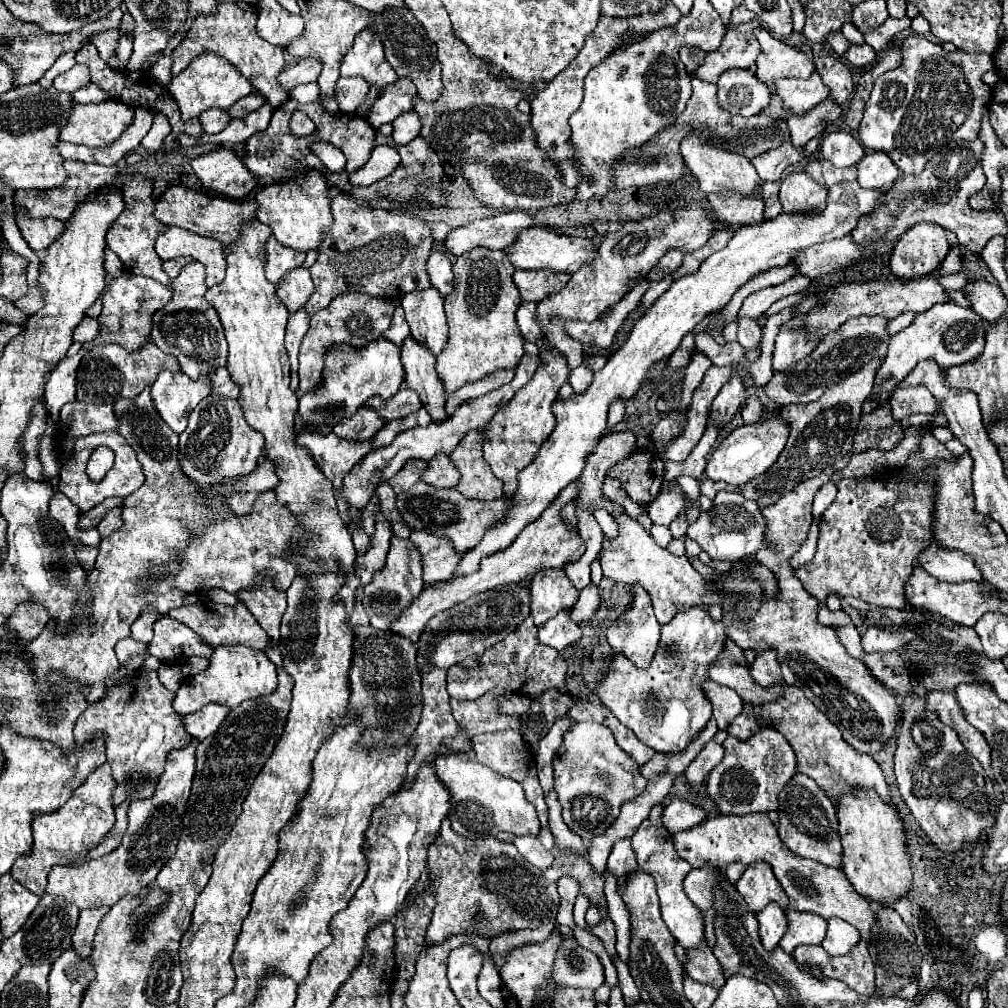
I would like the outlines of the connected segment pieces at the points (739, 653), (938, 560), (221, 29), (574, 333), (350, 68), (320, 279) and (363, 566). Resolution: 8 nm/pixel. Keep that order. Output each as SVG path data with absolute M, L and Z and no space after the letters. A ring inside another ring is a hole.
M727 639L723 653L719 655L717 663L709 669L709 677L719 685L737 691L737 695L745 703L753 703L753 707L761 707L783 695L783 685L761 687L759 683L755 683L749 667L751 665L745 659L745 651L737 647L731 639Z
M933 543L925 547L919 553L919 561L923 569L933 575L935 579L941 579L945 583L965 583L965 581L983 581L981 571L977 571L977 565L969 555L963 551L949 551L941 549L939 543Z
M231 1L219 3L217 11L211 15L197 15L197 19L193 21L193 27L185 33L181 45L171 55L173 57L171 73L173 75L181 73L201 53L215 53L217 57L225 57L231 65L235 65L241 71L241 75L253 87L257 87L261 95L269 99L273 107L281 107L289 99L289 93L291 93L291 91L285 91L285 87L277 87L277 75L287 67L287 61L281 47L271 45L269 41L257 35L255 23L257 23L257 13L245 11L237 3L231 3Z
M639 281L637 287L633 287L633 291L629 291L627 297L623 297L621 301L610 308L609 314L602 314L603 321L600 318L593 323L567 323L567 333L575 339L579 339L581 343L595 343L601 349L609 347L613 343L613 335L617 333L617 329L623 325L625 317L637 307L637 303L641 301L643 293L649 289L649 281Z
M363 29L355 37L353 47L343 55L341 75L361 75L365 81L375 83L379 87L385 87L397 79L393 67L385 61L381 41L371 29Z
M345 191L333 195L331 211L333 227L325 231L325 239L317 249L319 257L311 267L315 291L303 307L309 315L325 309L335 295L345 291L401 299L405 293L431 287L425 259L433 247L433 237L431 227L427 227L421 217L411 215L409 209L377 209L357 205L357 199Z
M375 509L375 533L371 535L373 543L369 545L369 551L365 555L357 555L355 559L355 577L361 579L361 585L367 585L369 579L381 567L385 567L385 557L389 551L389 539L391 539L391 523L381 515L379 509Z

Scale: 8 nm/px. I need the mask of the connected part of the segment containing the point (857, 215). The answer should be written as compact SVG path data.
M857 181L835 183L829 187L825 211L815 211L815 215L779 213L775 219L757 223L757 227L739 227L729 245L707 257L697 273L675 279L669 291L665 291L647 309L645 317L639 319L641 323L635 323L627 343L615 355L611 355L609 363L601 371L595 373L591 387L581 395L575 393L565 401L555 401L553 415L557 419L557 427L541 445L533 463L519 473L519 489L511 497L515 501L515 507L503 523L487 531L479 545L463 555L455 575L475 573L479 569L481 557L509 547L515 541L515 537L523 531L523 527L533 523L543 513L543 509L559 495L559 491L581 475L587 457L597 449L597 443L601 441L601 435L607 429L609 405L617 399L631 399L641 387L641 383L649 377L651 367L669 357L679 347L683 335L691 333L705 315L723 309L729 303L731 295L749 277L763 273L771 267L787 265L793 259L793 255L797 255L797 251L803 251L805 247L849 235L851 229L857 225L857 219L861 219L861 215L869 215L869 211L875 211L877 207L881 207L881 203L885 203L885 191L887 189L863 189Z

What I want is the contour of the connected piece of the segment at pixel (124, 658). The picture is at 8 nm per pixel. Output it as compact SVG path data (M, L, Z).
M131 637L121 639L121 641L117 643L117 647L115 647L115 653L117 653L117 659L119 659L121 667L125 667L127 661L129 661L133 655L143 655L145 651L147 651L147 645L145 645L145 643L137 643L137 641L133 643Z

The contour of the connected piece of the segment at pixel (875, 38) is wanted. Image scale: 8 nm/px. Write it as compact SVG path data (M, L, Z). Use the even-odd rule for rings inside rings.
M889 17L883 25L879 25L877 29L873 29L873 31L869 31L869 33L863 33L863 37L865 37L865 43L867 45L871 45L875 51L881 51L881 49L885 49L891 41L893 41L893 37L899 33L899 31L903 31L903 29L907 29L911 25L911 19L909 17L901 17L901 19L893 19L893 17Z

